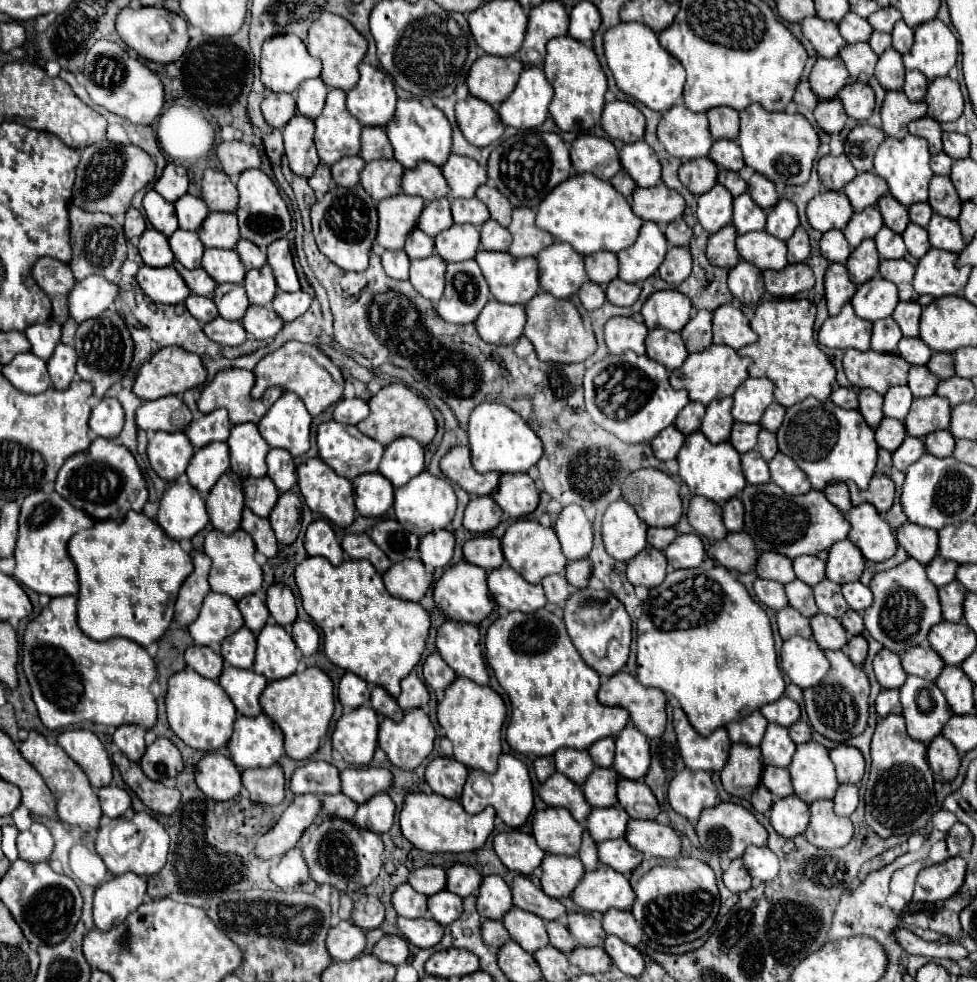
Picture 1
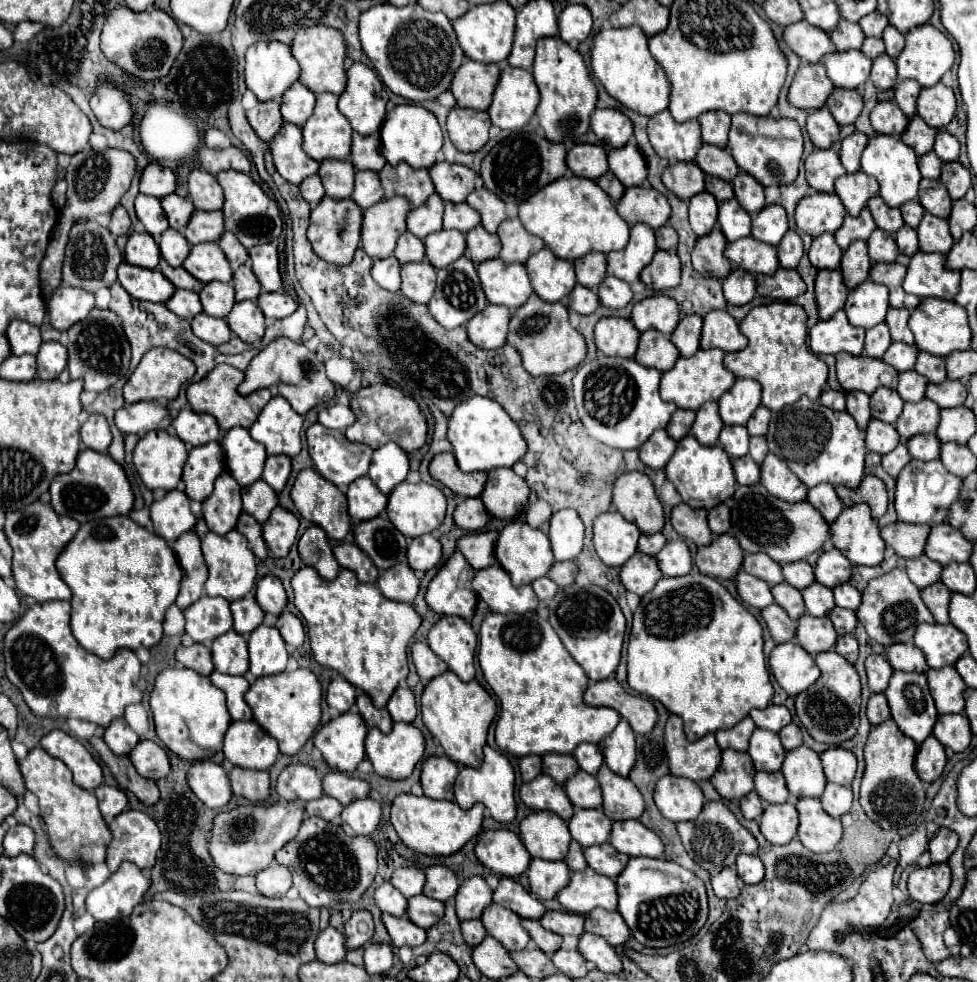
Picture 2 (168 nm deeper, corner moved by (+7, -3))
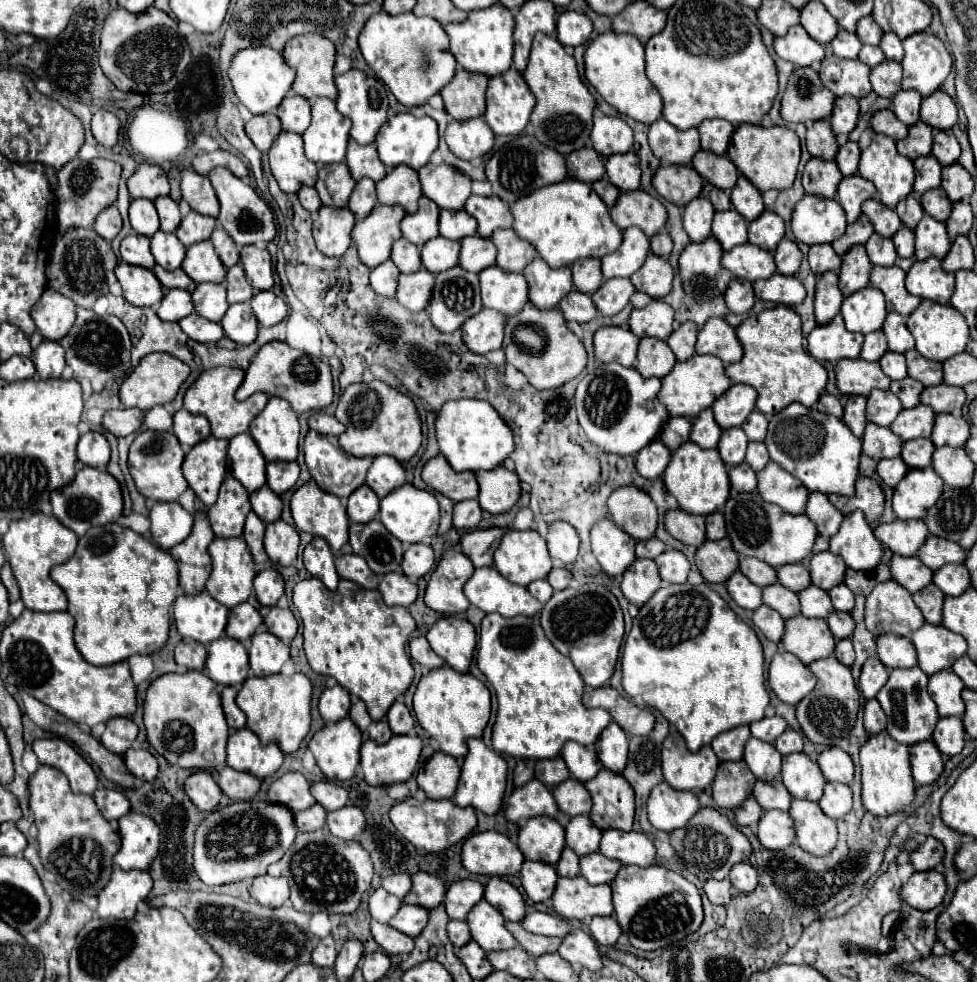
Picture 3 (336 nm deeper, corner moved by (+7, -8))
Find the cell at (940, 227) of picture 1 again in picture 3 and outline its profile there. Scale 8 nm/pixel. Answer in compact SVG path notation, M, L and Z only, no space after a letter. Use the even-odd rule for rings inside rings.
M925 215L915 227L915 257L919 261L927 257L943 259L949 249L951 249L951 241L947 237L945 223Z

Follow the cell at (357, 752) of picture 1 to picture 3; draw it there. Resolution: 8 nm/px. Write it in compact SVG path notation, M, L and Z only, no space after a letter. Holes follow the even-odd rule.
M347 713L347 719L339 719L339 721L331 721L331 723L325 723L321 731L317 731L311 741L309 741L309 751L313 753L319 769L323 771L323 775L327 779L337 779L337 781L345 781L345 779L351 779L355 775L355 769L359 765L359 747L361 747L361 731L357 729L357 725L349 719L349 713Z

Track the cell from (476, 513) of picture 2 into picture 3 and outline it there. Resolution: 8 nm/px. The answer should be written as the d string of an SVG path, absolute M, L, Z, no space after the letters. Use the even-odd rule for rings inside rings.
M459 501L453 507L455 529L475 529L481 521L481 507L477 501Z

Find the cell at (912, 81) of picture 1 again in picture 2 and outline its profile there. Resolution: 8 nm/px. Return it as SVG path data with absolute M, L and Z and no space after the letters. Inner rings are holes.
M899 80L897 82L897 86L895 86L895 102L899 104L899 108L907 116L915 114L919 92L921 92L921 84L915 84L915 80Z

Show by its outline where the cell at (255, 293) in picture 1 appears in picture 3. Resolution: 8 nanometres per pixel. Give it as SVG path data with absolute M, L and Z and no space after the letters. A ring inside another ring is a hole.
M233 265L231 269L227 269L227 301L229 303L241 303L241 301L249 301L253 297L253 289L245 279L245 273L241 269L241 265Z

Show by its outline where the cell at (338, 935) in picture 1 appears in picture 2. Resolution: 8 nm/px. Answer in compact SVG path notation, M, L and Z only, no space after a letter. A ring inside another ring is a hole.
M333 926L325 928L319 934L319 938L315 940L315 952L317 952L317 960L321 960L321 962L327 962L327 964L343 962L347 956L345 936Z

